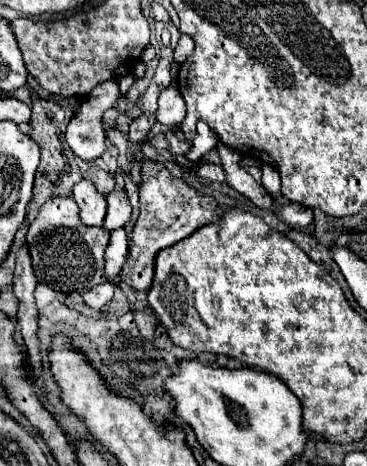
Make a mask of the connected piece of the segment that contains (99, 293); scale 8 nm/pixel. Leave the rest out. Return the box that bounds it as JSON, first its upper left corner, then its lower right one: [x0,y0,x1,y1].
[83,282,113,312]

